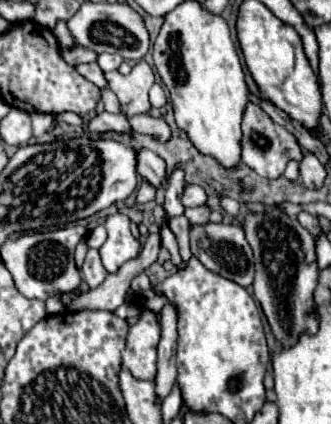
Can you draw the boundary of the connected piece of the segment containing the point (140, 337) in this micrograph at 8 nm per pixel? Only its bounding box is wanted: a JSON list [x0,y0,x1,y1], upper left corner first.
[123,310,161,380]

